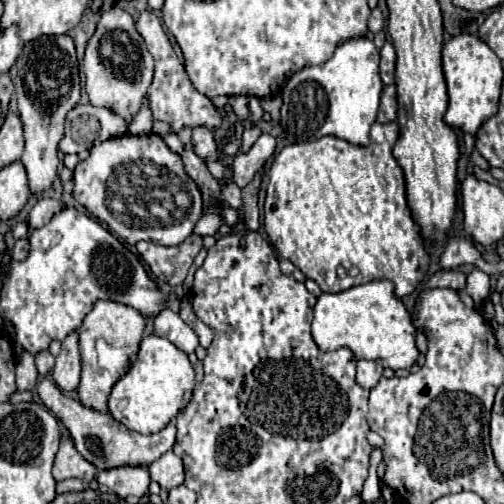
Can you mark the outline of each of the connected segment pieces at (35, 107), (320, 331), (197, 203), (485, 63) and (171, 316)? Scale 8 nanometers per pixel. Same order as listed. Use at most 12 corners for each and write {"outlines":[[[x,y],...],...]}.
{"outlines":[[[40,36],[12,66],[22,164],[52,186],[80,100],[74,40]],[[390,280],[320,294],[312,340],[392,370],[418,358]],[[158,134],[92,146],[72,196],[128,244],[176,246],[204,206]],[[478,36],[444,44],[444,120],[476,134],[498,110],[500,60]],[[170,308],[154,318],[154,334],[192,354],[196,332]]]}

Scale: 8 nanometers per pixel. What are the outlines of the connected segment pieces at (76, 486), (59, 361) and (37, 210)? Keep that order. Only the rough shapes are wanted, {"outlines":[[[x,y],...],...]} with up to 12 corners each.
{"outlines":[[[74,478],[56,484],[58,494],[82,490],[84,484]],[[78,330],[62,340],[52,380],[62,390],[80,382]],[[42,198],[30,210],[28,226],[42,228],[62,210],[60,200]]]}

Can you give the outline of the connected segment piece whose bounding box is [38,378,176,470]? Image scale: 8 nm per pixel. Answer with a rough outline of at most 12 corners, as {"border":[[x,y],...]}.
{"border":[[42,378],[38,396],[98,466],[152,464],[176,426],[138,434]]}

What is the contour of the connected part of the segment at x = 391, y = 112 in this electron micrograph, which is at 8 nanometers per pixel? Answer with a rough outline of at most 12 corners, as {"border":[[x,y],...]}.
{"border":[[384,86],[378,122],[396,120],[396,86]]}

